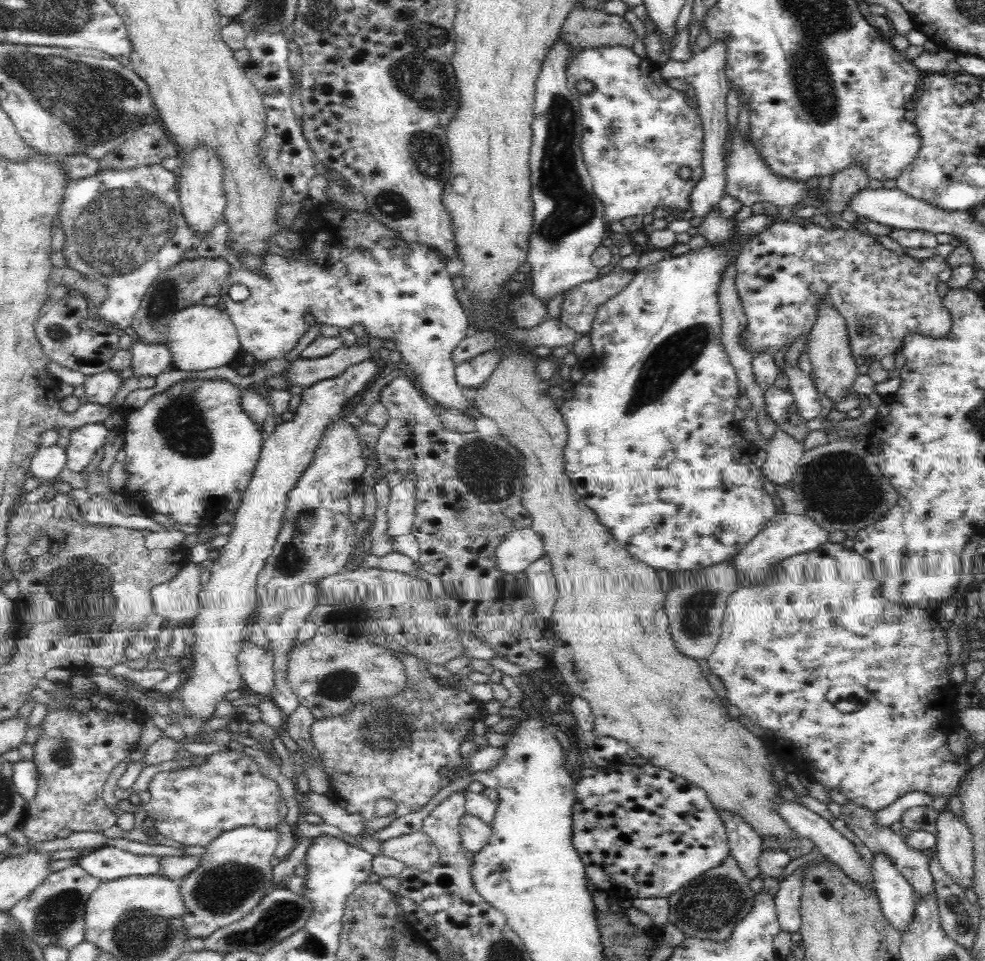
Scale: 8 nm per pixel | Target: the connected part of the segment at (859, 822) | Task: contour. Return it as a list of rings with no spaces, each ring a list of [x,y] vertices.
[[[848,802],[847,807],[842,807],[843,813],[841,818],[844,821],[848,820],[846,816],[849,811],[853,812],[853,832],[858,836],[870,850],[875,854],[881,854],[885,856],[894,865],[894,868],[898,871],[900,876],[903,876],[912,886],[913,892],[921,900],[930,897],[931,894],[936,893],[936,880],[932,876],[929,867],[928,855],[924,854],[924,851],[914,850],[910,848],[908,844],[905,844],[901,835],[896,835],[889,828],[877,828],[877,824],[873,824],[873,814],[868,808],[858,808],[856,804]]]

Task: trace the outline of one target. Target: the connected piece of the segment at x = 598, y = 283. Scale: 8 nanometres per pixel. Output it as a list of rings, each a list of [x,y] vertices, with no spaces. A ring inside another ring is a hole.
[[[614,267],[607,276],[594,281],[584,282],[572,288],[564,294],[562,303],[560,304],[559,320],[566,326],[569,326],[577,334],[587,334],[590,330],[593,318],[598,307],[605,303],[611,296],[617,295],[630,280],[633,280],[634,274],[631,271]]]

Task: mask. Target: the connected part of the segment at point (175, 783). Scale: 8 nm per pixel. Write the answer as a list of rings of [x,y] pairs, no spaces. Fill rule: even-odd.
[[[228,748],[226,752],[210,754],[202,764],[185,769],[156,773],[149,782],[150,800],[155,827],[159,834],[186,846],[207,846],[223,832],[252,825],[260,829],[276,829],[280,822],[279,804],[282,794],[278,783],[262,773],[260,764],[246,752]]]

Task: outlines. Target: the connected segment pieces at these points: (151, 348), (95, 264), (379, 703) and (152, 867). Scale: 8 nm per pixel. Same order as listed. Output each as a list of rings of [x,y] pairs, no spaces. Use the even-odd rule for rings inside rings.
[[[139,340],[133,343],[131,351],[134,376],[147,374],[156,377],[171,368],[171,354],[166,343],[152,344]]]
[[[150,164],[150,166],[124,168],[124,170],[117,171],[115,171],[115,168],[104,168],[104,170],[100,170],[97,174],[94,174],[94,176],[74,180],[67,184],[63,194],[63,204],[61,205],[62,213],[57,219],[58,222],[63,223],[63,232],[66,235],[62,253],[66,257],[70,269],[87,276],[88,280],[96,280],[98,283],[106,285],[107,298],[96,309],[98,318],[100,318],[106,326],[111,326],[111,328],[123,331],[126,330],[126,328],[130,328],[134,313],[138,310],[142,297],[145,295],[148,287],[153,284],[154,280],[156,280],[162,272],[166,271],[166,268],[174,267],[180,263],[180,260],[182,260],[180,254],[188,249],[196,248],[204,237],[193,234],[193,229],[189,228],[189,225],[185,223],[184,216],[181,215],[182,210],[179,204],[179,193],[177,190],[178,182],[179,178],[176,177],[174,172],[166,170],[166,168],[160,164]]]
[[[404,658],[407,686],[394,702],[382,698],[356,704],[342,716],[316,720],[310,728],[312,739],[323,757],[324,772],[336,778],[336,803],[348,814],[363,817],[361,834],[376,836],[394,820],[418,812],[442,790],[440,766],[458,766],[458,746],[480,718],[480,704],[467,692],[456,692],[448,686],[436,686],[418,658]],[[388,798],[397,805],[390,815],[377,817],[377,800]]]
[[[105,845],[86,851],[80,859],[80,866],[102,882],[123,876],[158,874],[162,872],[160,860],[164,860],[164,857],[135,855],[117,847]]]

